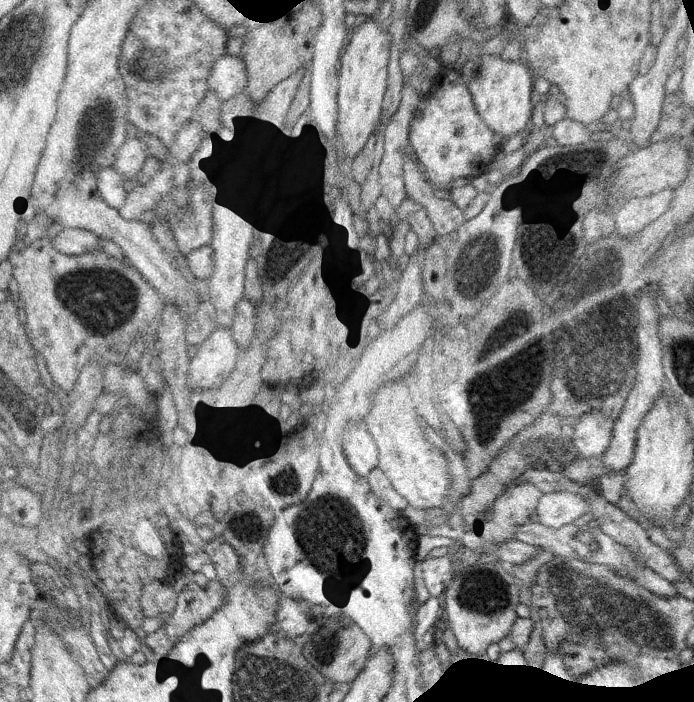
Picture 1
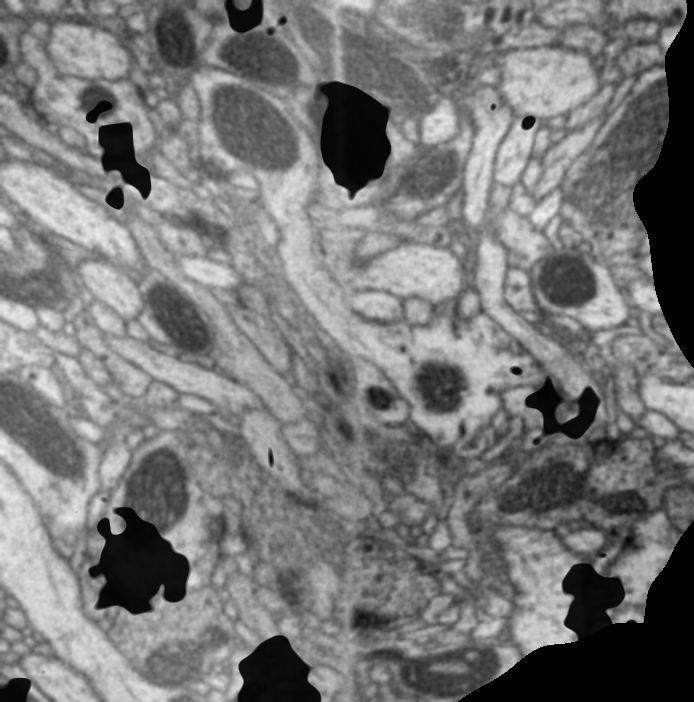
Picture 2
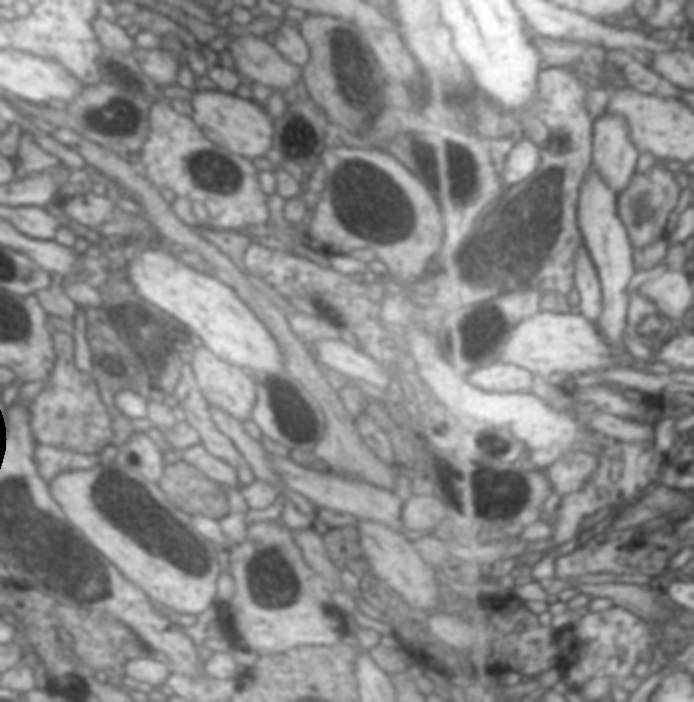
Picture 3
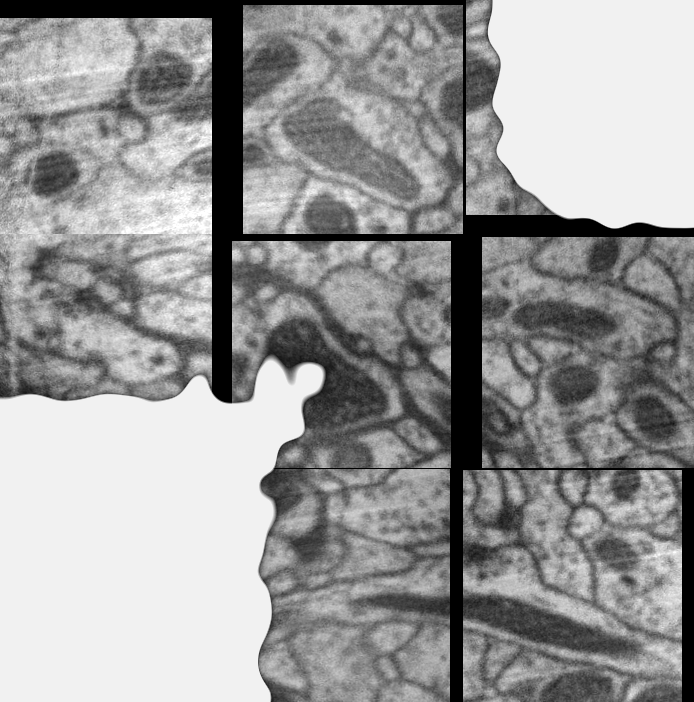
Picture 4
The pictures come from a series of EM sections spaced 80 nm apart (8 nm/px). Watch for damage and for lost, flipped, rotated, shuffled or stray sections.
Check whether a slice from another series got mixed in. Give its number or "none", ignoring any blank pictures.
4

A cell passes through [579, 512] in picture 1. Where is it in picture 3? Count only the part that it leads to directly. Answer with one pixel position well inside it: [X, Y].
[615, 153]

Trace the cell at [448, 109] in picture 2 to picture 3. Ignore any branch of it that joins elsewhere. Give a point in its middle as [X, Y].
[523, 160]

